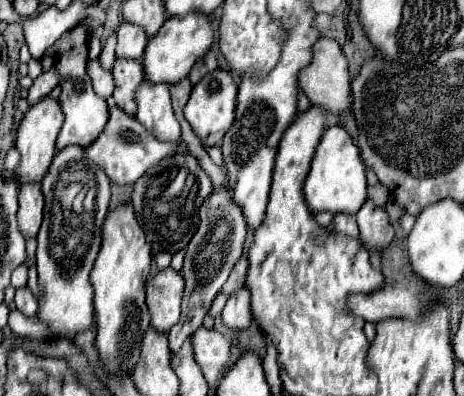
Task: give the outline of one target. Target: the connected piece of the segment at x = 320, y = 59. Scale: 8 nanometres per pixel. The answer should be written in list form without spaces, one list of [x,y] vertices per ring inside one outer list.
[[[318,38],[312,46],[312,62],[300,70],[298,88],[308,96],[308,100],[316,106],[324,106],[328,112],[340,114],[350,110],[350,74],[348,60],[344,58],[340,46],[332,38]]]

